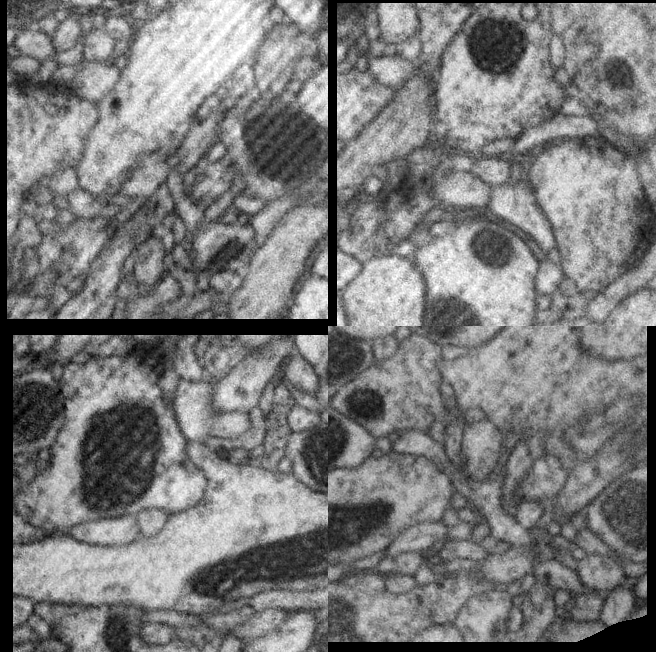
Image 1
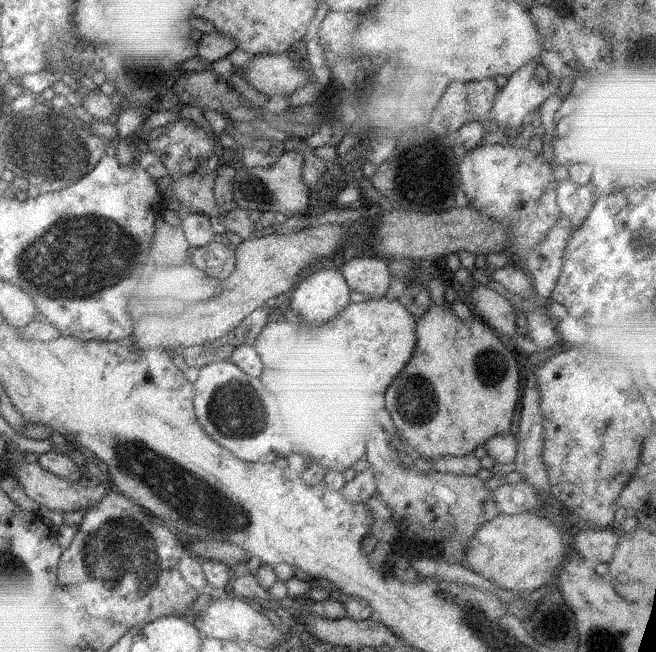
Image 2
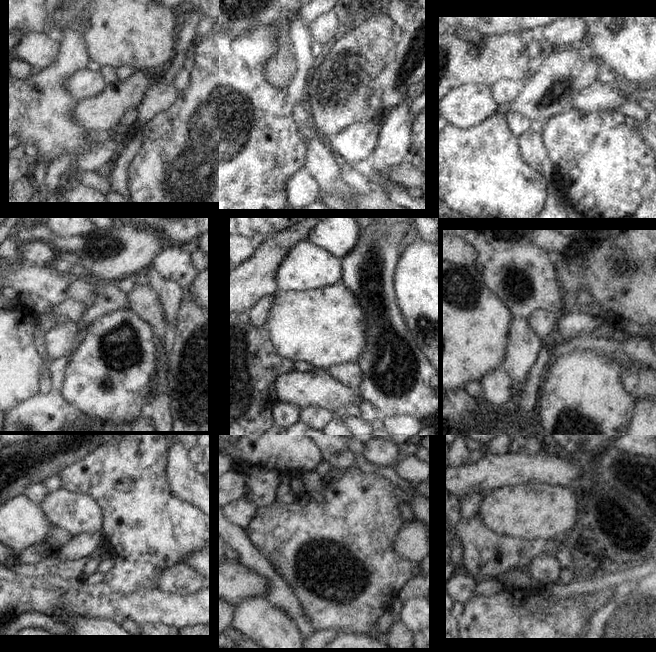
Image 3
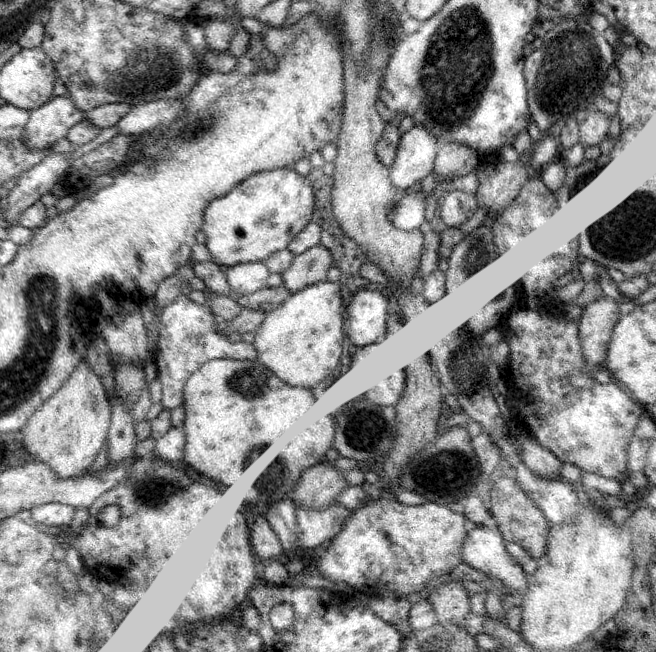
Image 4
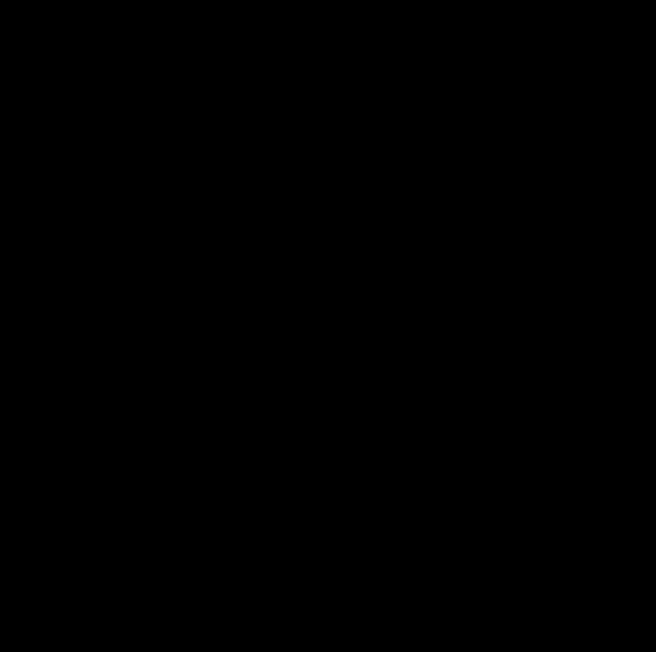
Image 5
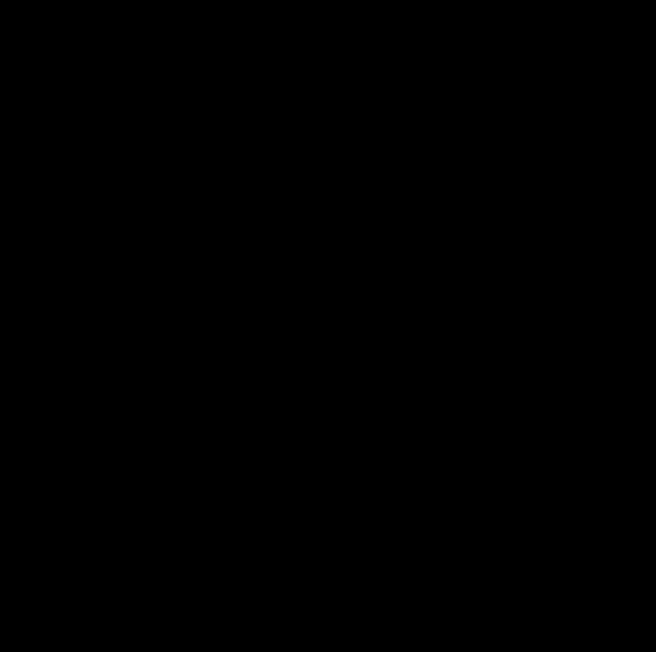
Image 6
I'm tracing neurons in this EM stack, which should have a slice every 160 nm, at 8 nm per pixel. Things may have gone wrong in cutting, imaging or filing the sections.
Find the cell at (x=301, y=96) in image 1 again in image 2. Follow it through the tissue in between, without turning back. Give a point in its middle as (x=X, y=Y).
(x=516, y=185)

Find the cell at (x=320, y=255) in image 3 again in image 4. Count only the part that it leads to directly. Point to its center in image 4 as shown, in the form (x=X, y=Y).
(x=364, y=319)

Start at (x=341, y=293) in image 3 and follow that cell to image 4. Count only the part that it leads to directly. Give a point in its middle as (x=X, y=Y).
(x=299, y=342)

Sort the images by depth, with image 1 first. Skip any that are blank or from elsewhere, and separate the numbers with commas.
1, 2, 4, 3

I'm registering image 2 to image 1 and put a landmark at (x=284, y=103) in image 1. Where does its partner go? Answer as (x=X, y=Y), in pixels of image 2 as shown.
(x=444, y=138)

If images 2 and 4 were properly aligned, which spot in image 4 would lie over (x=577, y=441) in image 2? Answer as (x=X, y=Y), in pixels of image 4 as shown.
(x=148, y=528)

